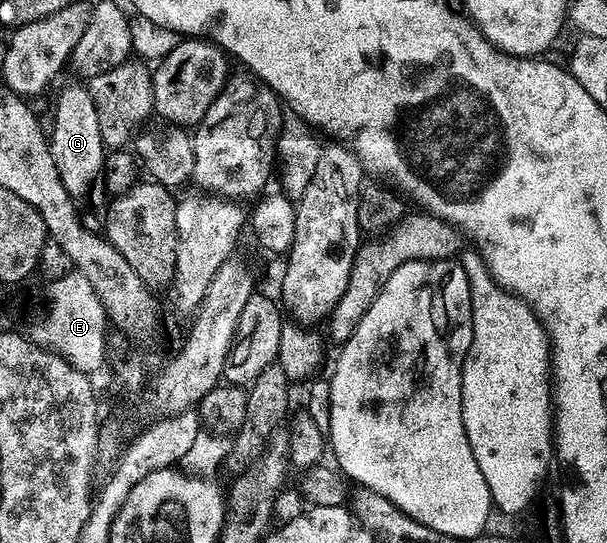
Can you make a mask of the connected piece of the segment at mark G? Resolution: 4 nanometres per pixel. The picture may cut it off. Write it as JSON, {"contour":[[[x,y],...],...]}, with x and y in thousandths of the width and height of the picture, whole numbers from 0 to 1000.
{"contour":[[[119,158],[100,169],[92,188],[89,232],[82,236],[82,263],[100,335],[114,348],[117,363],[132,372],[150,354],[158,331],[166,330],[175,289],[163,214],[143,160]]]}

